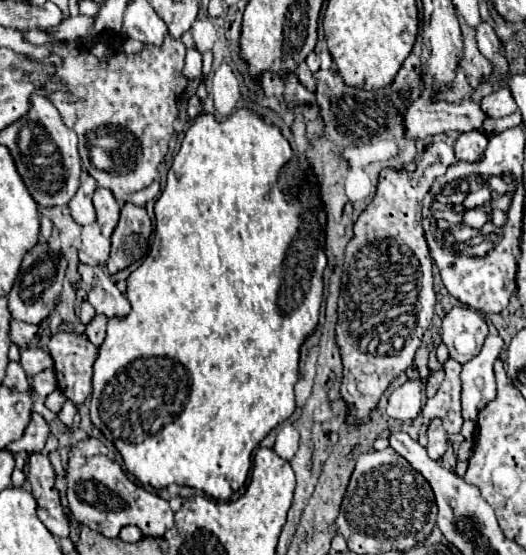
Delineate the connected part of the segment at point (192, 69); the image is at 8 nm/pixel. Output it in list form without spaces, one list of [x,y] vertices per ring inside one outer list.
[[[191,49],[191,51],[187,53],[183,73],[185,73],[185,77],[187,77],[189,81],[193,81],[193,79],[199,79],[199,77],[201,77],[201,55],[199,55],[199,51],[197,51],[197,49]]]

